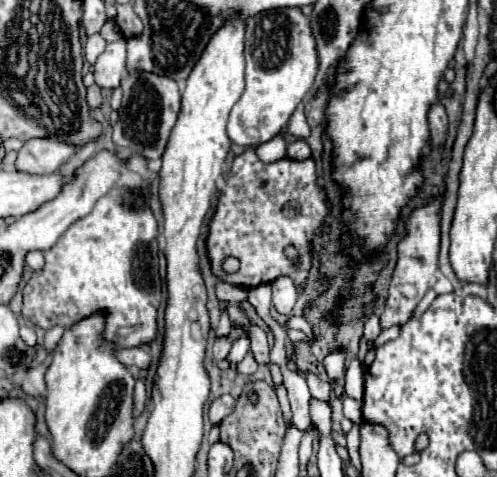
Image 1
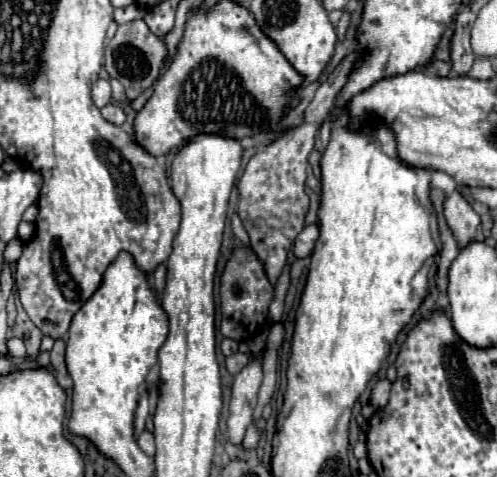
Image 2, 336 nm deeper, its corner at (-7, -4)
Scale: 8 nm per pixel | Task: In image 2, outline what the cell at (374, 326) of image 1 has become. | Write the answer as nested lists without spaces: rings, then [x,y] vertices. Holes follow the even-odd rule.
[[[385,378],[385,380],[379,380],[375,384],[375,388],[371,390],[371,406],[375,410],[387,406],[387,400],[389,400],[389,390],[391,390],[391,382]]]

